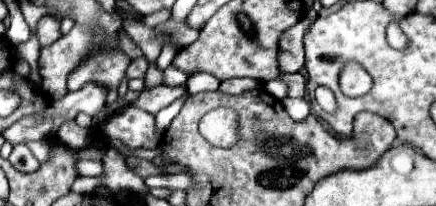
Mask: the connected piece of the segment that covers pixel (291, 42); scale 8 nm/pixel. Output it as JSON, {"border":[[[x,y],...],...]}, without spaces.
{"border":[[[303,18],[299,24],[295,24],[293,28],[285,30],[285,34],[281,36],[279,42],[279,66],[285,72],[299,72],[305,66],[305,50],[303,50],[303,36],[307,34],[309,26],[313,24],[311,18]]]}

